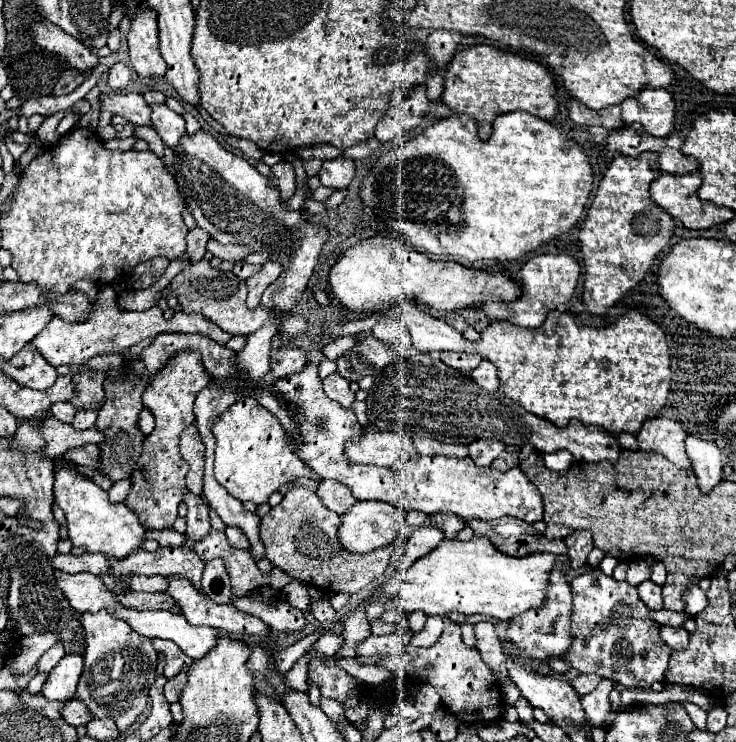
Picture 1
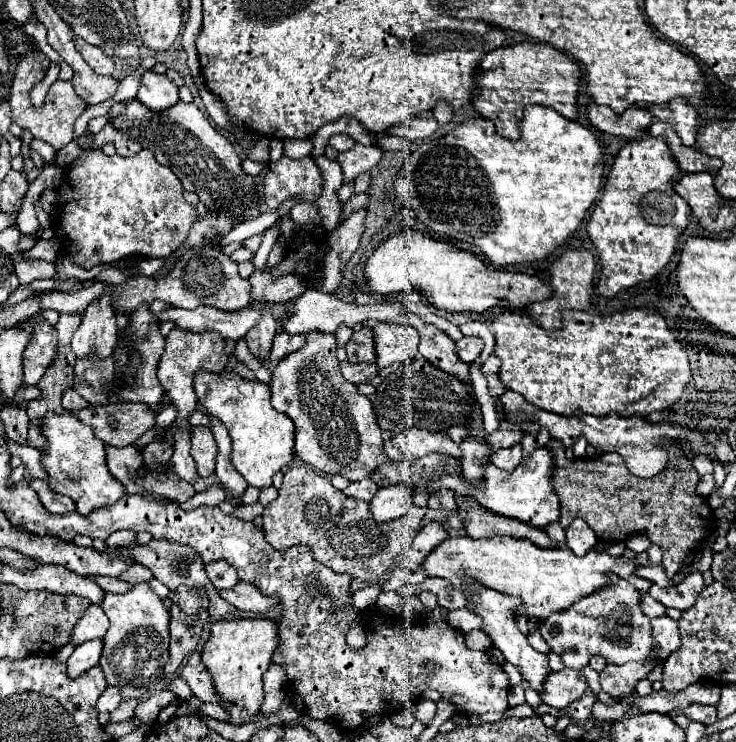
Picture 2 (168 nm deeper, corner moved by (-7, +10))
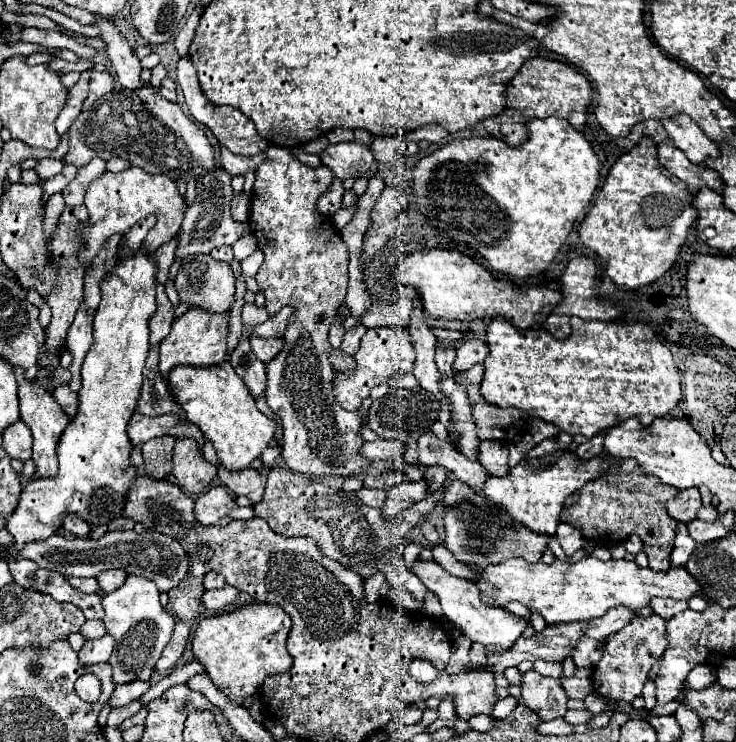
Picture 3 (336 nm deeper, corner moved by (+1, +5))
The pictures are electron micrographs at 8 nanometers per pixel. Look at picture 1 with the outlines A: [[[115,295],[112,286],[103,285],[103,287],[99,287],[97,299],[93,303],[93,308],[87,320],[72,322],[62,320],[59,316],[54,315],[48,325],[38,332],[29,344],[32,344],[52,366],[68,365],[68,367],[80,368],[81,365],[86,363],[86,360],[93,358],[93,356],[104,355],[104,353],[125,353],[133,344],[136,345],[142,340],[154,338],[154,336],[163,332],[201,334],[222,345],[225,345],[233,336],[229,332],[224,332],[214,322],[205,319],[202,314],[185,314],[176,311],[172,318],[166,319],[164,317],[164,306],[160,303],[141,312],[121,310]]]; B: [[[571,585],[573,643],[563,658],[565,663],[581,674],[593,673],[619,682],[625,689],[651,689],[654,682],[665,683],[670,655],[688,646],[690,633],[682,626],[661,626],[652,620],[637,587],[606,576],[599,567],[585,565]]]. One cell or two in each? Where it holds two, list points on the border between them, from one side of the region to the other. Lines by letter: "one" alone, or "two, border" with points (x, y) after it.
A: one
B: two, border (661, 626), (659, 628), (660, 638), (672, 651)

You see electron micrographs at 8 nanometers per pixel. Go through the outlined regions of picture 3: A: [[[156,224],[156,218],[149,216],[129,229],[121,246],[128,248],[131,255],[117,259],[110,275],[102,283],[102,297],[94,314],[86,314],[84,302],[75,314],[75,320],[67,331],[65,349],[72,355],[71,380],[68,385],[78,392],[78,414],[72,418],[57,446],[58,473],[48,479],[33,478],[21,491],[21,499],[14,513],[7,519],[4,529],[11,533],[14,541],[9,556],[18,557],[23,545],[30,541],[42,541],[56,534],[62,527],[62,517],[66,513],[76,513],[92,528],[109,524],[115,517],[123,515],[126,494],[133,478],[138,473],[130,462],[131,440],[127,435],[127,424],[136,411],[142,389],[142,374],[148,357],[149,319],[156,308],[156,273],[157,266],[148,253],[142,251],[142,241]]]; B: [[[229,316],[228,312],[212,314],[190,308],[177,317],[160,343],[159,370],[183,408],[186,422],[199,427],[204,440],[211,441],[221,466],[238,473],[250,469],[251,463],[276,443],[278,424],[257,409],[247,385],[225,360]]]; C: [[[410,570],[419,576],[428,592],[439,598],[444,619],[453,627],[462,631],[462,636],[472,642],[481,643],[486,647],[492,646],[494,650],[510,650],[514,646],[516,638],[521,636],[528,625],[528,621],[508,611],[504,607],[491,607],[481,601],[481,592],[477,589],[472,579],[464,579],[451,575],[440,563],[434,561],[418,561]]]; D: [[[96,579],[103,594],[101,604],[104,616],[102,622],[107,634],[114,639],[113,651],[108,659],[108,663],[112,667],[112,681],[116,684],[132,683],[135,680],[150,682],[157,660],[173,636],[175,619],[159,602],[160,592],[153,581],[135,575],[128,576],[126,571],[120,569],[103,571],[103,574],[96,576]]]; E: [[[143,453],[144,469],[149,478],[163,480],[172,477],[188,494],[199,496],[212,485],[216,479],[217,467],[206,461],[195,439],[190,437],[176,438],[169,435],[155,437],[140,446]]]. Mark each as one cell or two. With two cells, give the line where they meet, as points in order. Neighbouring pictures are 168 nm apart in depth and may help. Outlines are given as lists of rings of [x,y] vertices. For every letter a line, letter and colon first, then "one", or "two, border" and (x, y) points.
A: two, border (94, 314), (91, 325), (92, 342), (81, 361), (80, 388), (78, 392)
B: two, border (225, 361), (210, 366), (178, 364), (168, 373), (168, 382)
C: one
D: two, border (128, 576), (121, 586), (103, 595)
E: two, border (176, 438), (172, 449), (171, 476)

